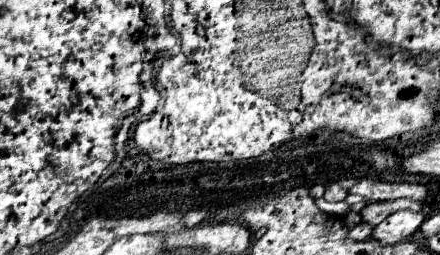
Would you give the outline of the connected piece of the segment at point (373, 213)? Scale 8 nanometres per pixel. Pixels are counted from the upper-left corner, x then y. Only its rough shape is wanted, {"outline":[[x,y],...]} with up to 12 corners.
{"outline":[[394,199],[368,203],[362,221],[376,227],[400,209],[422,211],[422,201]]}

